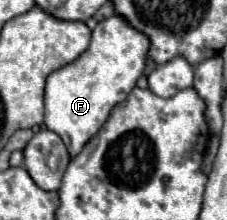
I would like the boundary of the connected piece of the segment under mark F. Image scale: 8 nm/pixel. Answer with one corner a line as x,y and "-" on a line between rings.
110,16
108,20
98,22
90,46
82,56
46,78
44,124
64,140
70,158
82,152
84,144
110,118
112,108
124,102
136,86
136,80
146,66
148,48
150,42
144,34
130,28
120,16

